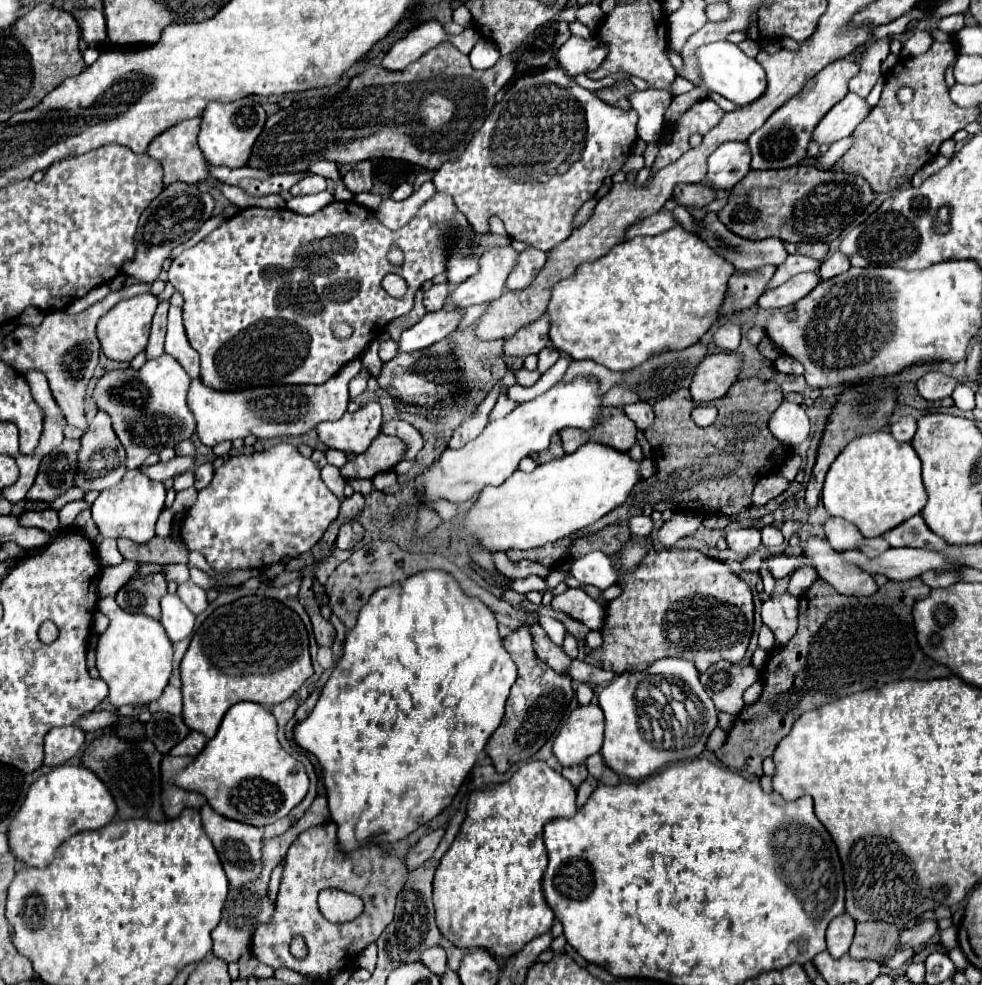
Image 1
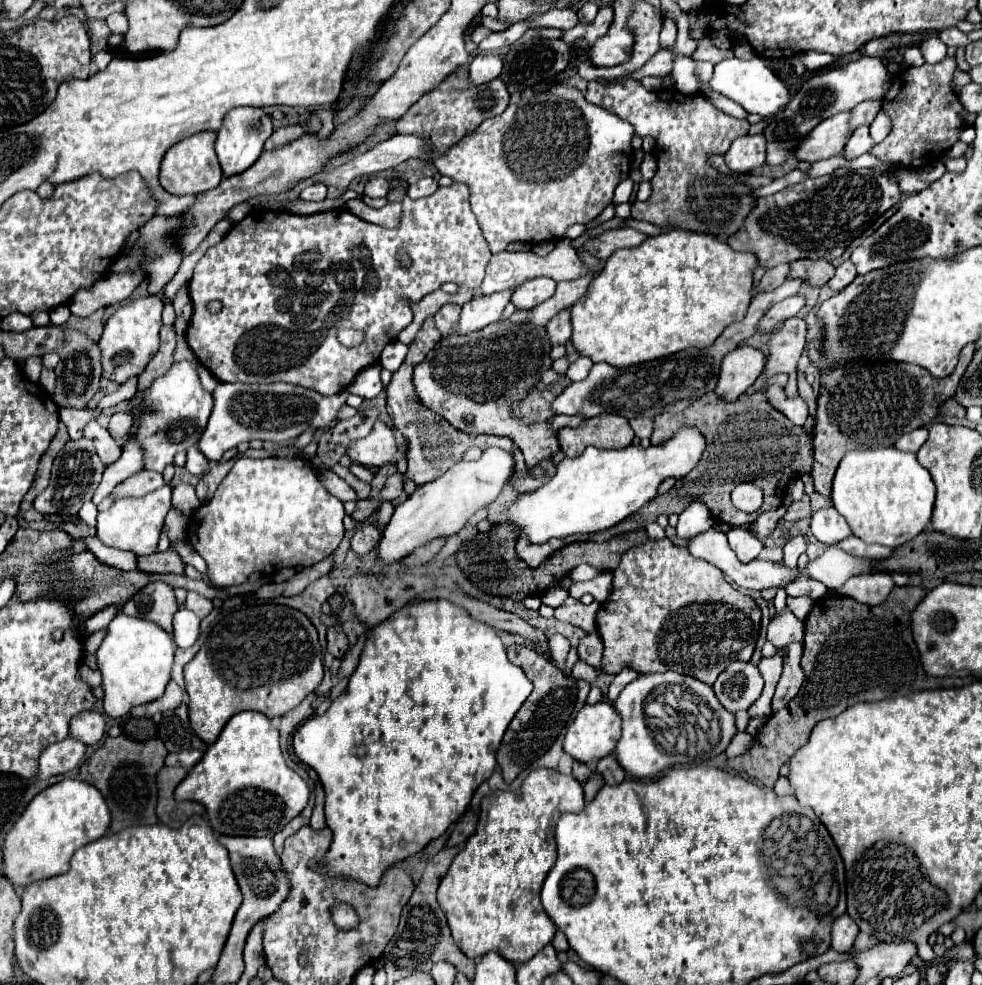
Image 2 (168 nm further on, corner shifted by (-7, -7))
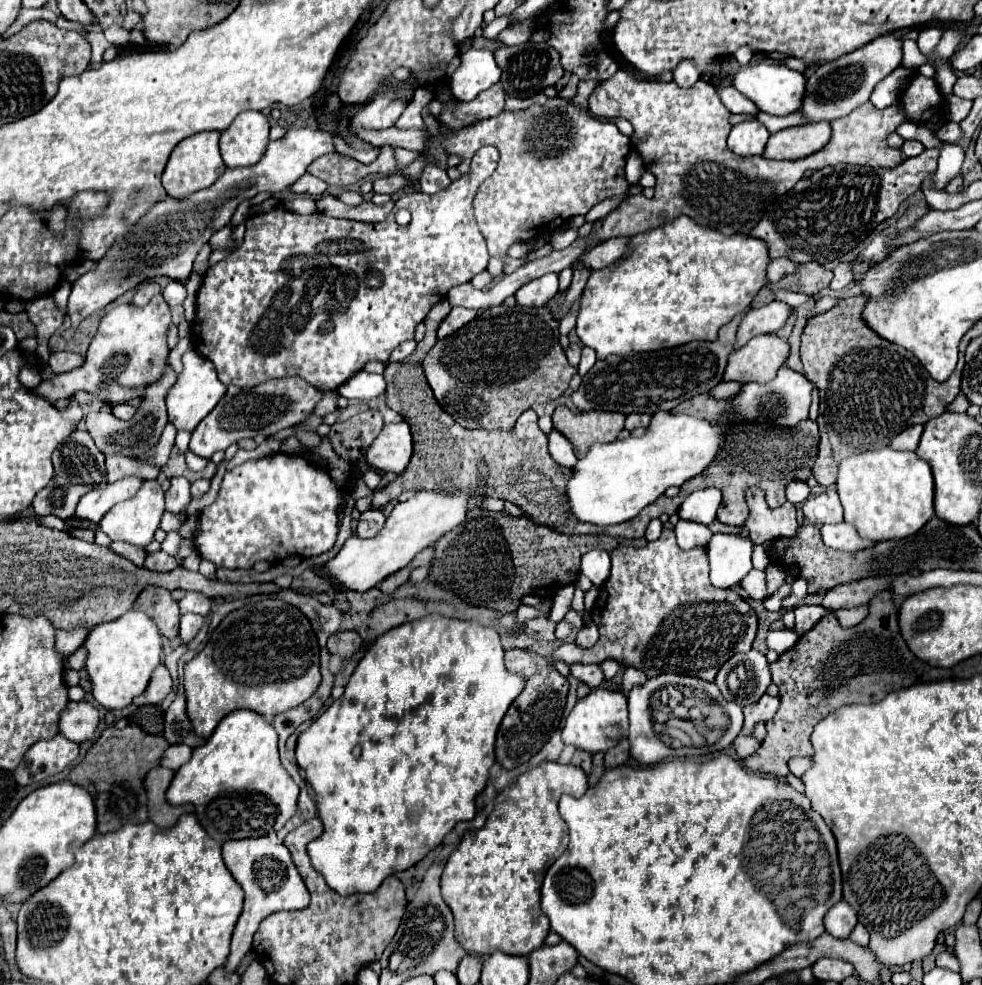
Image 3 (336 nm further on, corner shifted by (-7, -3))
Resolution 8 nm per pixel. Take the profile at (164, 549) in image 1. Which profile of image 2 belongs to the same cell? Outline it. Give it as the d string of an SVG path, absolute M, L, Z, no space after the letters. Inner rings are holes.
M168 548L166 552L154 552L150 556L138 556L138 570L144 570L144 572L182 574L184 568L186 568L186 564L182 562L180 554L172 548Z

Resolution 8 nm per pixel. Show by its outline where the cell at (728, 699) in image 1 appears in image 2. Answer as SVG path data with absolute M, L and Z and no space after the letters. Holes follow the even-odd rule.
M734 662L718 676L712 688L726 710L738 712L748 710L750 704L758 700L762 686L764 680L756 666L750 662Z

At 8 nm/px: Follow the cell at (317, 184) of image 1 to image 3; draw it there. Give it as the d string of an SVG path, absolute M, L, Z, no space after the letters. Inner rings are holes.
M304 174L302 178L298 178L292 186L290 186L290 192L292 194L298 194L298 196L322 196L326 192L326 182L312 176L312 174Z

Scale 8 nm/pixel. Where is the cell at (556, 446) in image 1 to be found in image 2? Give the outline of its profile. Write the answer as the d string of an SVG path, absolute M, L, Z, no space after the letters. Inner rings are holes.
M494 322L484 330L440 340L426 360L414 366L412 382L422 406L434 410L466 434L512 438L524 452L526 464L534 466L544 458L558 454L558 434L550 420L540 422L540 426L518 422L512 414L512 406L526 396L536 386L540 374L552 366L548 354L550 342L544 328L526 322L524 334L524 324L510 322L508 326L508 322Z

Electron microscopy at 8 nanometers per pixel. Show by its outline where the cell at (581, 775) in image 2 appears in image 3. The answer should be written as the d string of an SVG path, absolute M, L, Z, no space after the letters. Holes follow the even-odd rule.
M576 750L572 756L572 764L574 766L582 766L582 770L588 774L590 772L590 764L592 764L592 754L584 752L584 750Z

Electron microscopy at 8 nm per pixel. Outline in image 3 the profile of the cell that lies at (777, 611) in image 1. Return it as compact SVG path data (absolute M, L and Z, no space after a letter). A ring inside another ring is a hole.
M762 696L760 702L756 702L752 706L746 706L744 708L744 728L742 728L742 734L744 736L752 736L754 726L758 722L768 722L776 714L778 706L780 706L780 698L774 698L774 696Z

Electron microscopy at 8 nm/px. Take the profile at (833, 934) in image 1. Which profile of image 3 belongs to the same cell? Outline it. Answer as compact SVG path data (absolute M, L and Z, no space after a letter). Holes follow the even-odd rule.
M840 900L836 906L832 906L826 916L824 916L824 926L826 926L826 932L832 934L834 938L848 938L850 932L854 930L856 926L856 914L854 914L854 908L846 902L846 900Z

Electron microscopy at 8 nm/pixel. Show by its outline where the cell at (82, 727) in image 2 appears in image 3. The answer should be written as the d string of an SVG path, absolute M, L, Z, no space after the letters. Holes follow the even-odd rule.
M86 700L68 702L66 710L62 710L62 716L58 718L58 728L62 736L80 744L92 738L98 722L100 722L98 710L92 704L88 704Z

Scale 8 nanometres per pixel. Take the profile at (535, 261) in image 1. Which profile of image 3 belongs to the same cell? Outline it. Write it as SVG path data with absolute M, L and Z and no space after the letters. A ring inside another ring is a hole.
M544 274L518 290L516 302L520 306L544 306L558 292L558 274Z

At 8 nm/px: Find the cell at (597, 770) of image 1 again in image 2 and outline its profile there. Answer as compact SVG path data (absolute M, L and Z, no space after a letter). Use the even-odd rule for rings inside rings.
M612 754L606 756L606 758L602 758L602 760L598 760L596 772L598 772L598 774L604 778L604 782L610 784L610 786L620 784L620 782L626 778L626 772L622 770L622 766L618 764L618 760L616 760Z

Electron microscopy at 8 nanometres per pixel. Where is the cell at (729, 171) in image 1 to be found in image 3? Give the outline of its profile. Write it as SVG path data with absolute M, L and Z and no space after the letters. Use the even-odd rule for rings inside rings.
M744 120L732 126L732 132L728 136L728 148L738 156L754 156L764 152L768 138L770 132L766 130L766 126L762 126L758 120Z

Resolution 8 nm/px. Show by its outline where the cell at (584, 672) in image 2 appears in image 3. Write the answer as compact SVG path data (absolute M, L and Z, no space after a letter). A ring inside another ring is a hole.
M572 664L570 674L576 680L588 684L590 688L598 688L604 682L604 672L600 670L598 664L588 664L588 666L586 664Z

